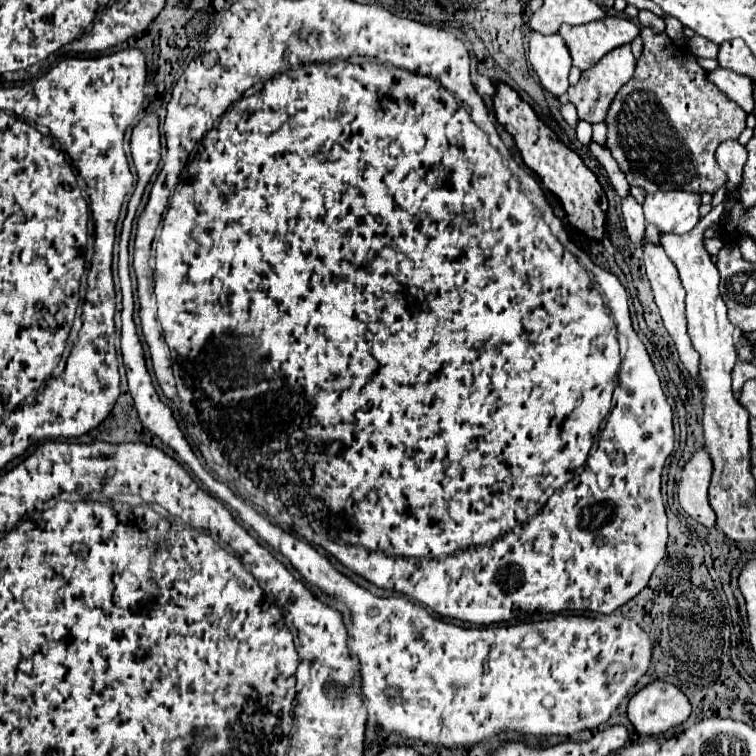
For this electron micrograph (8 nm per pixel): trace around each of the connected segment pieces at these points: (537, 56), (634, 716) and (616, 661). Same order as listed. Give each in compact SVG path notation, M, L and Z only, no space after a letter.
M536 31L530 33L528 47L528 63L538 73L540 83L546 91L560 97L568 89L568 73L572 69L572 57L564 43L564 39L554 35L540 35Z
M664 681L648 683L628 703L628 719L640 735L660 735L682 725L692 713L688 697Z
M148 113L134 127L130 149L138 183L128 203L128 215L122 223L118 277L124 305L121 355L138 417L150 433L176 451L176 455L210 489L210 493L228 503L240 519L274 551L282 553L310 585L348 605L352 613L352 649L360 659L362 695L368 701L368 709L372 709L374 717L371 718L376 717L376 723L388 733L400 735L408 741L422 741L434 749L474 747L500 733L572 737L574 733L596 729L606 723L652 665L650 637L632 619L618 615L618 612L599 617L560 613L544 621L491 625L480 629L446 623L432 617L422 605L416 605L406 597L382 599L356 585L348 575L336 571L312 545L272 525L200 465L178 429L170 407L160 401L152 385L136 325L132 321L134 299L128 275L128 241L142 193L160 161L156 113Z

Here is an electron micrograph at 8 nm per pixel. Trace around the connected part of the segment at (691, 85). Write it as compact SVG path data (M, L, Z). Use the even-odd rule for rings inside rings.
M642 27L640 37L644 41L644 51L638 59L636 73L624 87L620 87L606 115L606 147L612 151L618 167L624 171L630 187L642 187L646 193L670 189L714 193L716 187L726 183L726 175L720 171L714 151L722 141L738 139L738 135L746 129L748 113L736 107L736 103L732 103L706 77L708 73L698 65L696 55L692 55L688 47L678 47L666 33L654 33L650 27Z

